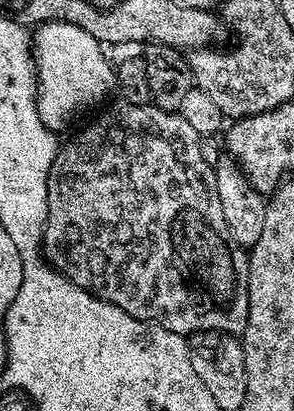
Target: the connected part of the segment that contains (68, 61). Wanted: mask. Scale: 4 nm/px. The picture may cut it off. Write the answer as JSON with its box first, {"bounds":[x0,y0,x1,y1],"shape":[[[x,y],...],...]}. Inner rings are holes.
{"bounds":[32,21,116,127],"shape":[[[47,21],[39,24],[32,37],[32,52],[36,58],[38,87],[36,104],[42,122],[51,127],[59,127],[73,113],[102,101],[116,85],[116,69],[102,54],[103,46],[88,32],[72,23]]]}

